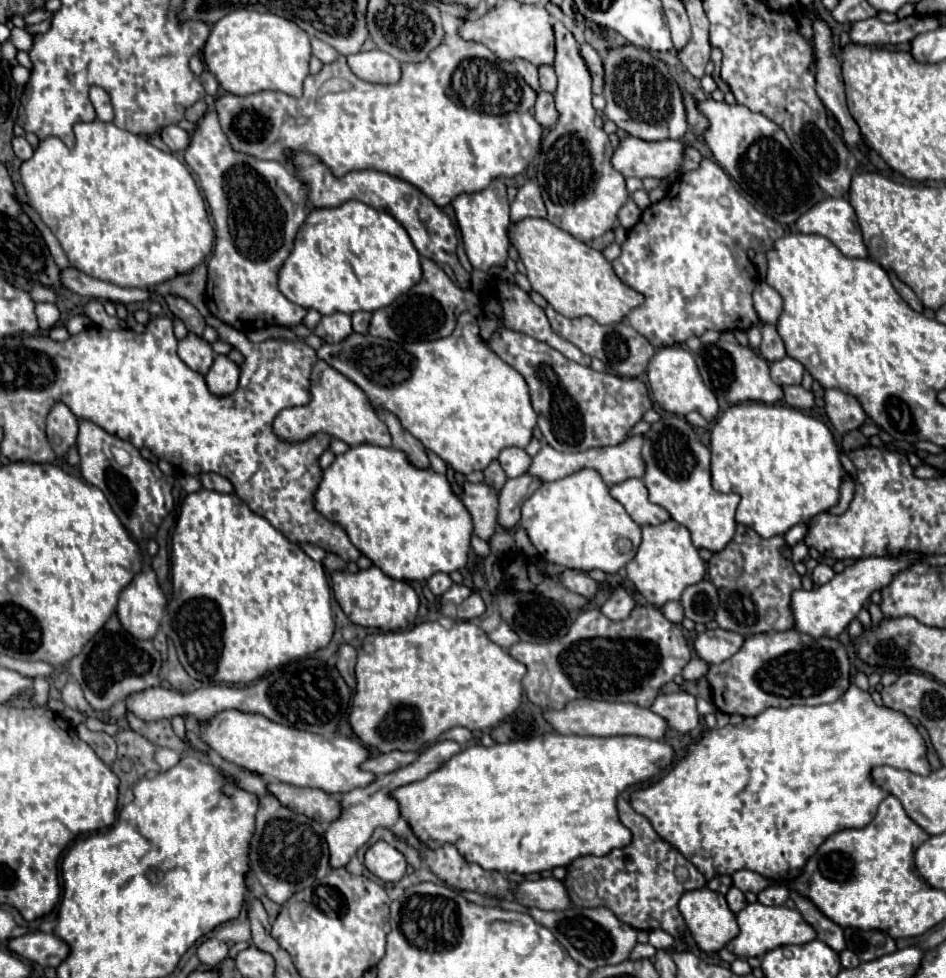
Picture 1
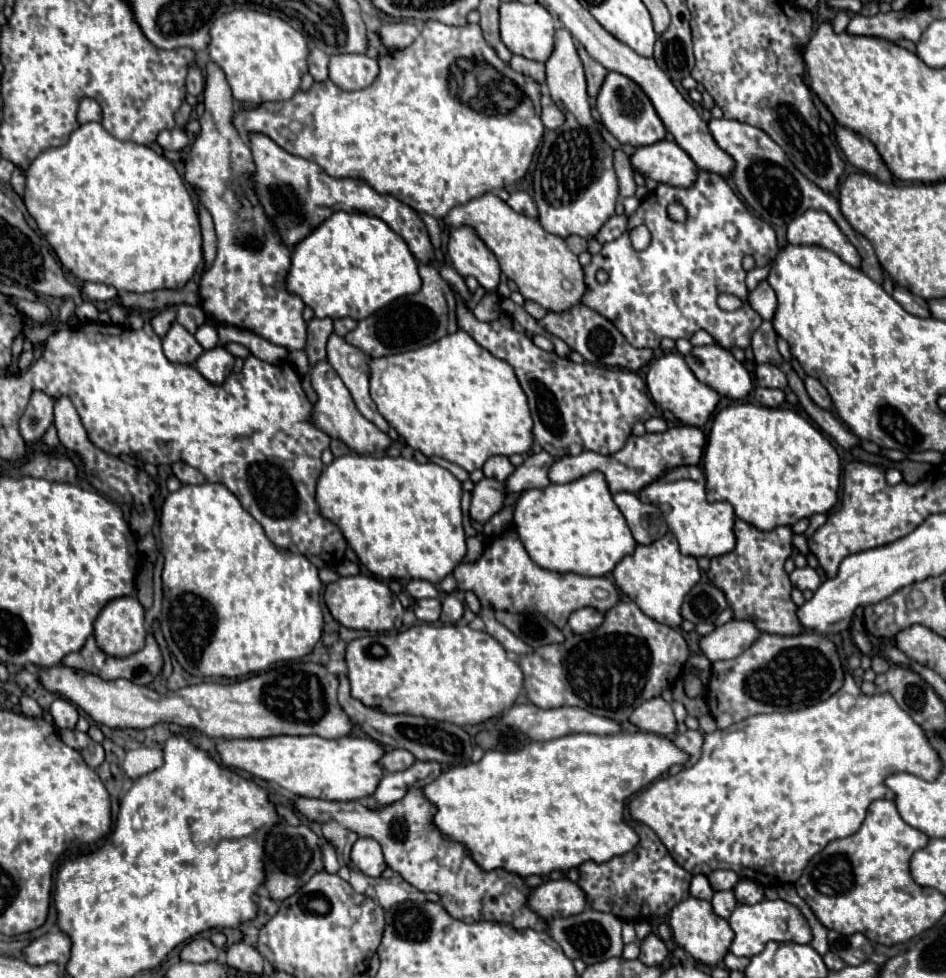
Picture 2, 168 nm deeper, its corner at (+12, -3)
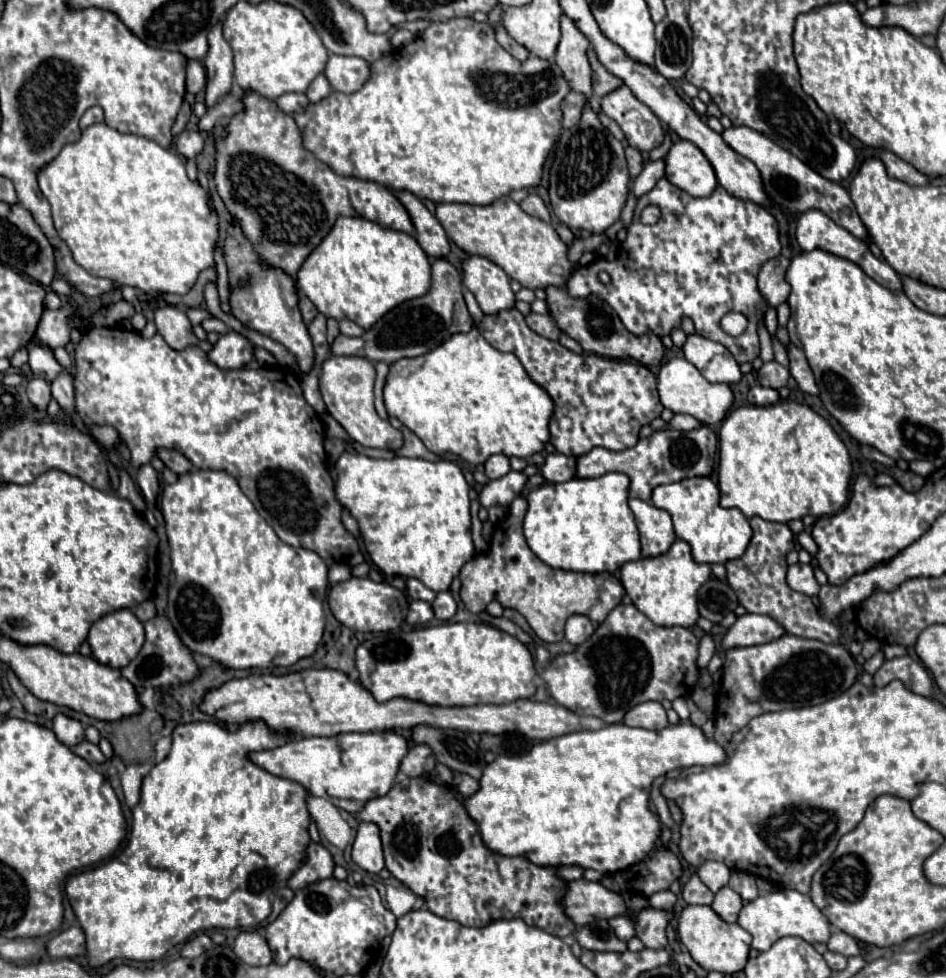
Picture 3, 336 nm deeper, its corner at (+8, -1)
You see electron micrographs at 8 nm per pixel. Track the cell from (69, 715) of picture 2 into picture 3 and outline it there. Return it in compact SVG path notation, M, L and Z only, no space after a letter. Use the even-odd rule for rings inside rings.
M56 714L54 726L52 726L56 738L64 742L66 746L76 746L78 742L84 740L84 728L78 720L66 716L66 714Z

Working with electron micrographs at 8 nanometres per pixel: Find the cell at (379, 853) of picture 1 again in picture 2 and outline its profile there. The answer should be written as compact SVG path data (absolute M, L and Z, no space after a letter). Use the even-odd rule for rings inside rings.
M358 838L352 846L352 862L366 876L378 878L386 870L386 862L380 850L380 844L374 838Z

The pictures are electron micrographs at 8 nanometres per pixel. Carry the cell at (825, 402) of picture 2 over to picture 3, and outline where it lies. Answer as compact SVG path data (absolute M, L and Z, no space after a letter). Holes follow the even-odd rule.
M790 344L788 358L790 358L790 374L796 378L800 390L816 396L818 394L818 386L814 382L814 372L812 372L810 364L804 358L804 352L800 348L796 348L796 346Z

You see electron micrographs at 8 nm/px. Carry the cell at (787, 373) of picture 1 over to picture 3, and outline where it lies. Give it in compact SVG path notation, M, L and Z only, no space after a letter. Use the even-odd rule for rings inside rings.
M766 362L760 370L758 370L758 380L760 380L760 384L762 386L768 386L768 388L782 388L782 386L786 386L786 382L788 382L788 378L790 378L790 372L788 372L788 368L784 368L784 366L780 366L778 362Z

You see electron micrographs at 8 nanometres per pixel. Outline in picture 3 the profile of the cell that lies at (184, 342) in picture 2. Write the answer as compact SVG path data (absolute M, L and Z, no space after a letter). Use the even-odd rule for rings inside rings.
M160 306L156 310L156 326L158 326L158 334L166 340L166 344L174 350L184 350L188 346L198 346L204 352L208 352L212 348L212 344L208 344L206 340L198 340L190 320L186 318L182 308L176 306Z

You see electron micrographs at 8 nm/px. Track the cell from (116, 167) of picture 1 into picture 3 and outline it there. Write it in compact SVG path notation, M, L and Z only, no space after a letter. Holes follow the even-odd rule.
M92 124L86 130L82 130L80 140L66 144L52 162L48 162L44 168L40 168L38 184L40 184L42 194L48 198L50 206L52 206L52 220L54 220L54 228L56 228L60 240L70 248L74 262L80 264L92 276L108 278L108 280L112 280L116 284L132 286L132 288L138 288L138 290L148 292L148 294L152 294L152 292L156 292L156 294L160 294L160 292L186 294L194 286L198 274L204 268L214 266L212 248L214 248L214 242L216 242L218 232L220 232L220 220L218 220L218 214L208 208L208 198L210 198L208 192L198 182L188 180L186 168L184 168L182 160L178 158L178 154L172 154L170 150L158 146L156 142L152 142L148 138L134 136L134 134L120 134L118 130L114 130L114 128L106 126L106 124Z

